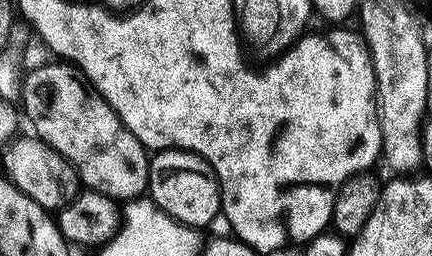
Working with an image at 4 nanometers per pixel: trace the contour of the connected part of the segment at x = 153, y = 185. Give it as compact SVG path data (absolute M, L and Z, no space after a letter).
M169 149L151 156L148 165L148 190L153 203L158 204L169 217L184 223L187 227L204 229L221 214L220 183L212 167L202 156L192 151Z

